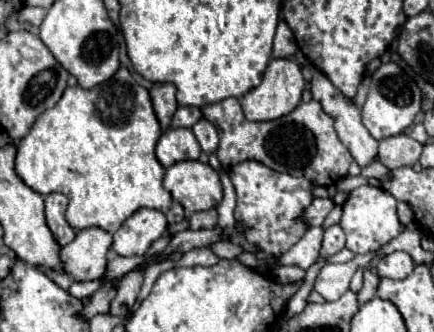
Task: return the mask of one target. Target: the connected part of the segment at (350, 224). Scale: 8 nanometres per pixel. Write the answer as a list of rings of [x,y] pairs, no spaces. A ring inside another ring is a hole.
[[[360,186],[352,190],[342,204],[342,218],[338,226],[346,234],[346,248],[354,254],[368,254],[376,252],[384,244],[388,244],[392,238],[396,238],[402,230],[402,224],[396,216],[396,200],[390,196],[390,192],[378,188],[378,186]]]

